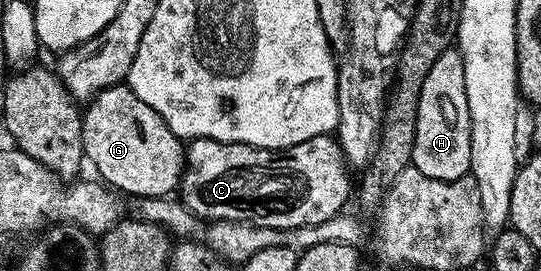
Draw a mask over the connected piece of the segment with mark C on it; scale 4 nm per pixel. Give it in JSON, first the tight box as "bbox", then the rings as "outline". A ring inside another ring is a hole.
{"bbox":[177,135,353,230],"outline":[[[318,135],[301,145],[285,149],[265,149],[244,143],[222,143],[216,139],[192,139],[185,147],[183,178],[177,195],[199,221],[251,223],[275,230],[317,225],[340,214],[353,195],[353,181],[347,176],[348,164],[343,151],[331,135]]]}

